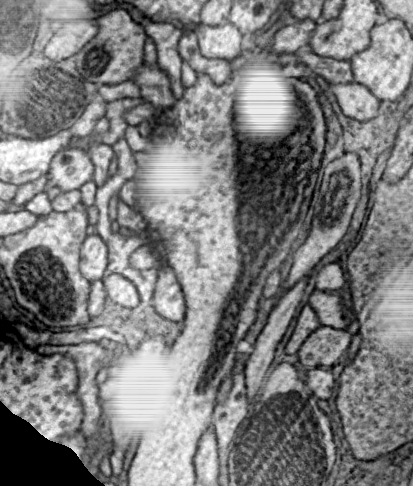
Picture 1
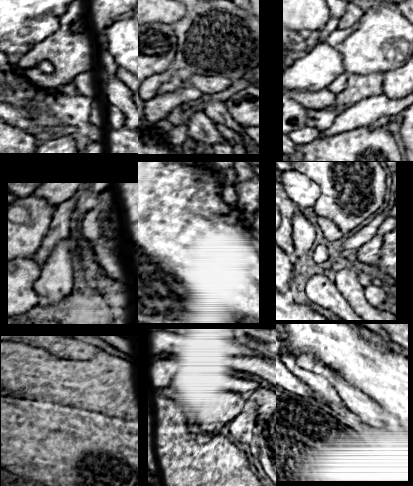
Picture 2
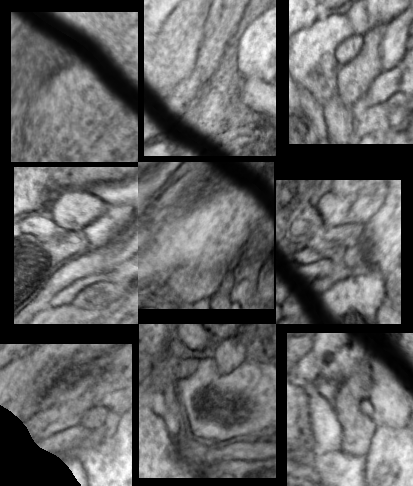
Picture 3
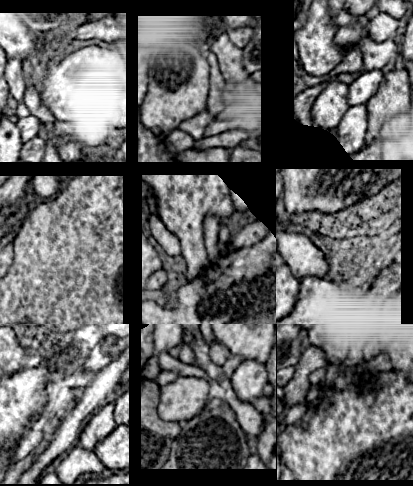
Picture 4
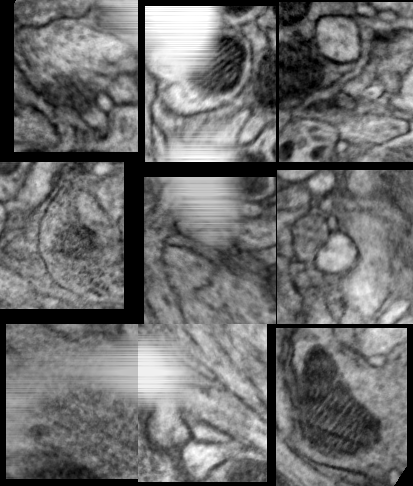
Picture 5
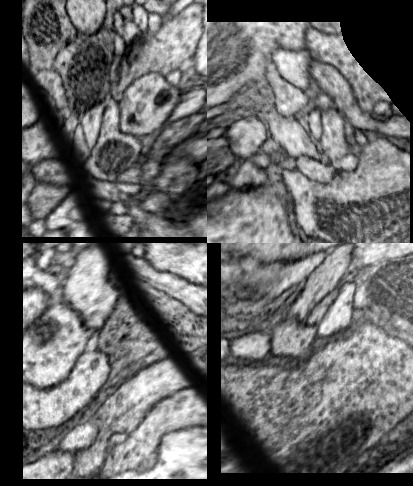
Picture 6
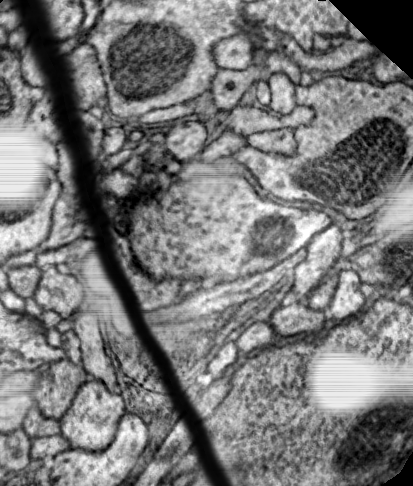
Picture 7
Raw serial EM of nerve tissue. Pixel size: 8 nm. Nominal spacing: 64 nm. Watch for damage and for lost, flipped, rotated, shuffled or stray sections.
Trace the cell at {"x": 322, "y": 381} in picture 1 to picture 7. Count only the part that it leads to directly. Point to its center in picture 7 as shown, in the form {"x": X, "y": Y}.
{"x": 347, "y": 300}

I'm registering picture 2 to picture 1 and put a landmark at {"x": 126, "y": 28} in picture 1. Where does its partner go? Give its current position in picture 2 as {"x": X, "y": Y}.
{"x": 125, "y": 40}

